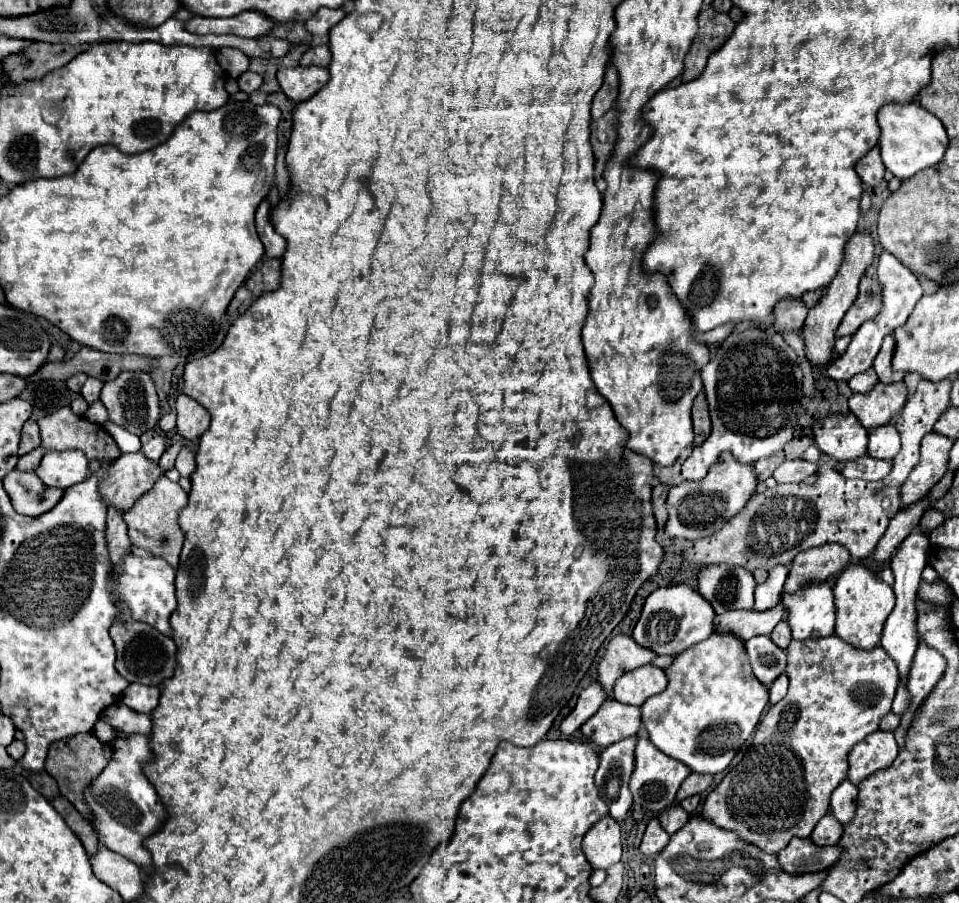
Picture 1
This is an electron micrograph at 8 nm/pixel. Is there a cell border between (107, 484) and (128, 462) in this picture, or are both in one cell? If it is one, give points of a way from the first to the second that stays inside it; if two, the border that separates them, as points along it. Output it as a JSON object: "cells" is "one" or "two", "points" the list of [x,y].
{"cells":"one","points":[[114,470]]}

